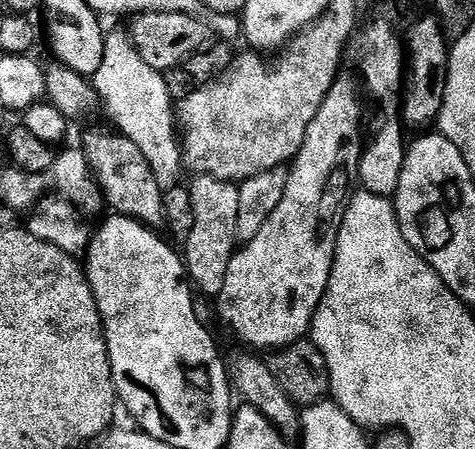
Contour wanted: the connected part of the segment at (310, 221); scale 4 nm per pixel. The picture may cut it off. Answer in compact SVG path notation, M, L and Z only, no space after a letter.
M346 79L336 81L334 87L329 91L325 103L321 103L321 111L317 111L317 119L313 119L313 123L309 123L309 131L305 135L301 161L307 164L307 181L298 181L295 175L288 176L287 190L281 199L281 203L277 203L277 211L273 211L273 215L269 215L265 227L261 228L257 237L247 243L245 247L240 248L229 263L229 271L225 275L225 287L217 298L219 313L223 316L224 323L227 324L245 344L252 345L252 347L247 346L252 350L263 351L259 349L275 349L274 351L282 351L286 349L287 346L294 345L296 341L304 340L304 338L310 334L311 325L315 322L315 313L319 309L319 304L323 302L323 296L327 294L327 284L331 278L331 268L335 266L335 244L339 238L339 228L343 226L343 217L347 214L348 204L353 196L353 190L356 188L354 185L357 185L359 181L359 171L365 152L365 137L363 141L362 125L363 117L359 114L359 93L355 90L354 83L346 81Z

